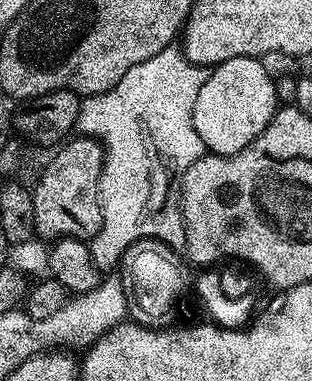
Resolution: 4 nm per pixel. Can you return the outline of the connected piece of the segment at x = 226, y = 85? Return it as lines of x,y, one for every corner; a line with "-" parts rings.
235,57
215,66
209,72
206,83
202,83
202,91
198,91
198,99
194,102
194,131
198,131
208,153
217,153
223,157
234,155
254,143
254,139
258,139
258,135
262,135
262,131
270,123
277,111
278,102
273,74
268,74
264,64
263,60
255,57

